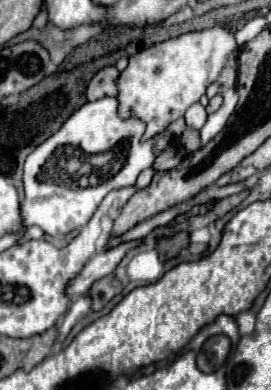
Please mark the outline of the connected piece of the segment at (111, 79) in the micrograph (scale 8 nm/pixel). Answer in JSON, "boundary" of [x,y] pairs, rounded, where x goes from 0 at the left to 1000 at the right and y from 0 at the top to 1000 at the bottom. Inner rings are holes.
{"boundary":[[[387,172],[373,177],[336,208],[328,208],[328,223],[321,223],[321,254],[328,259],[351,259],[351,254],[373,254],[373,249],[424,249],[439,233],[432,233],[432,172]]]}

